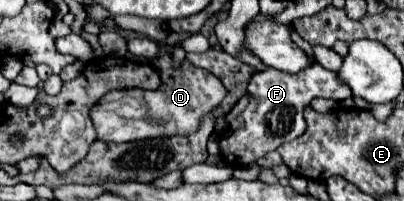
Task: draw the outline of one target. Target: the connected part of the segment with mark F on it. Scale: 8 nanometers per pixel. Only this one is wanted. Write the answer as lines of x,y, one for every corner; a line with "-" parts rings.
310,66
300,70
298,74
280,72
276,68
268,68
264,72
256,72
248,84
250,102
232,122
228,136
220,136
220,152
228,166
236,168
238,164
246,166
260,158
262,154
276,150
280,144
298,138
306,130
304,122
304,108
310,104
312,98
332,98
344,100
350,98
348,90
336,82
336,72
328,72
322,66

